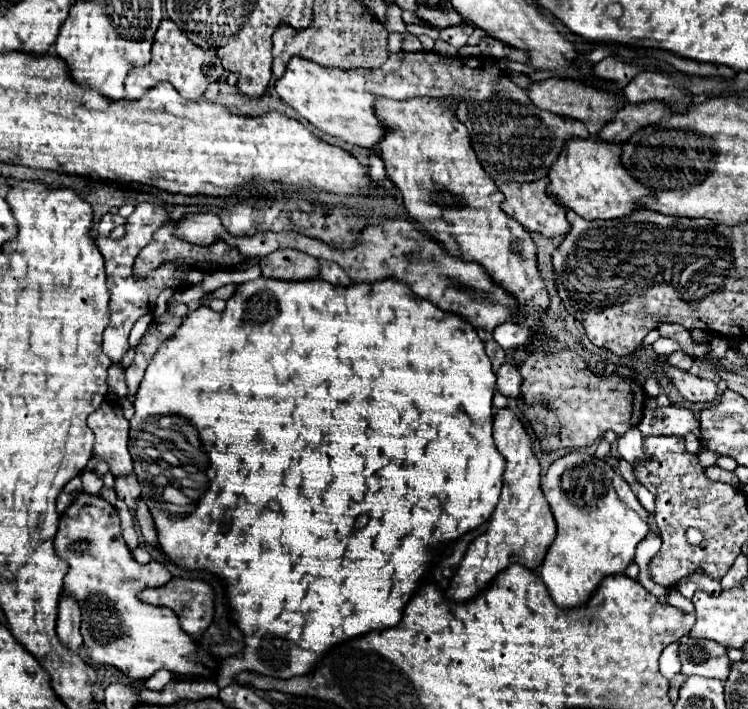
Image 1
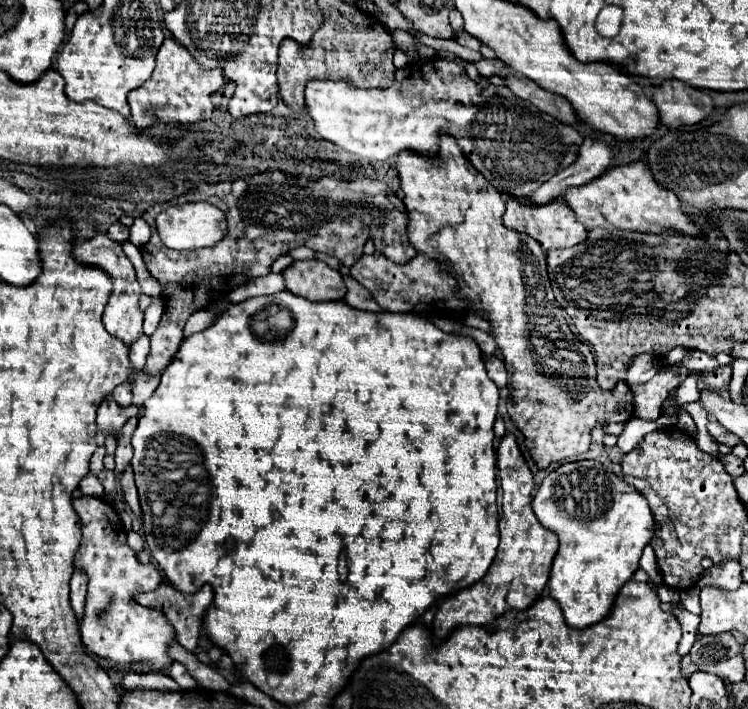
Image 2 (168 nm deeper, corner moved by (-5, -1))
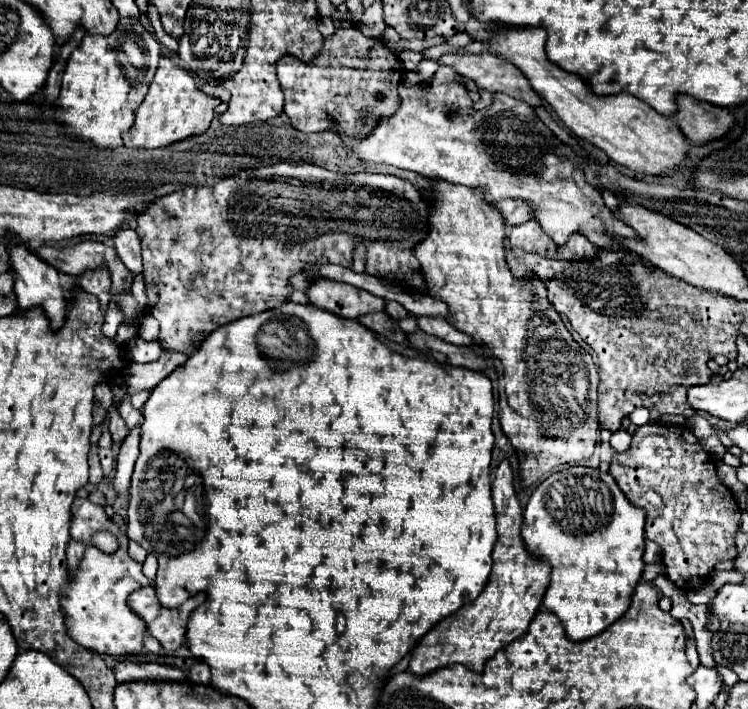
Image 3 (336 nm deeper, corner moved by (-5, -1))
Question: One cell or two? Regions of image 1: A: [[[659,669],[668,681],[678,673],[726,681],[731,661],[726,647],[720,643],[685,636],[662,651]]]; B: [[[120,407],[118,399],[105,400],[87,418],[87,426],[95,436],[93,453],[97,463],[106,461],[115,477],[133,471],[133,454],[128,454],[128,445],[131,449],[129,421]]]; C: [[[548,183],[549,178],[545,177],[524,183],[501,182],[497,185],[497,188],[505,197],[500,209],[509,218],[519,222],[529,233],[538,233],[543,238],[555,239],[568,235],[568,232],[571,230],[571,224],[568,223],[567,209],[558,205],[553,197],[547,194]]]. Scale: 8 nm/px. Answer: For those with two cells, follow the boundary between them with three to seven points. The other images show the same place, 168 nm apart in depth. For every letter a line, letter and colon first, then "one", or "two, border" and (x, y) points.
A: two, border (682, 640), (678, 644), (681, 672)
B: one
C: one

